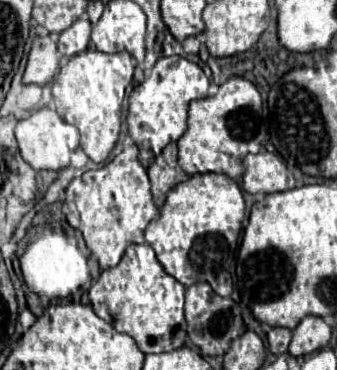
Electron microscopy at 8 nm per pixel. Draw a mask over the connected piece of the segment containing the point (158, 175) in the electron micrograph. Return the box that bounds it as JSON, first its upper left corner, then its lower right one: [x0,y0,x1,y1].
[149,142,189,208]

